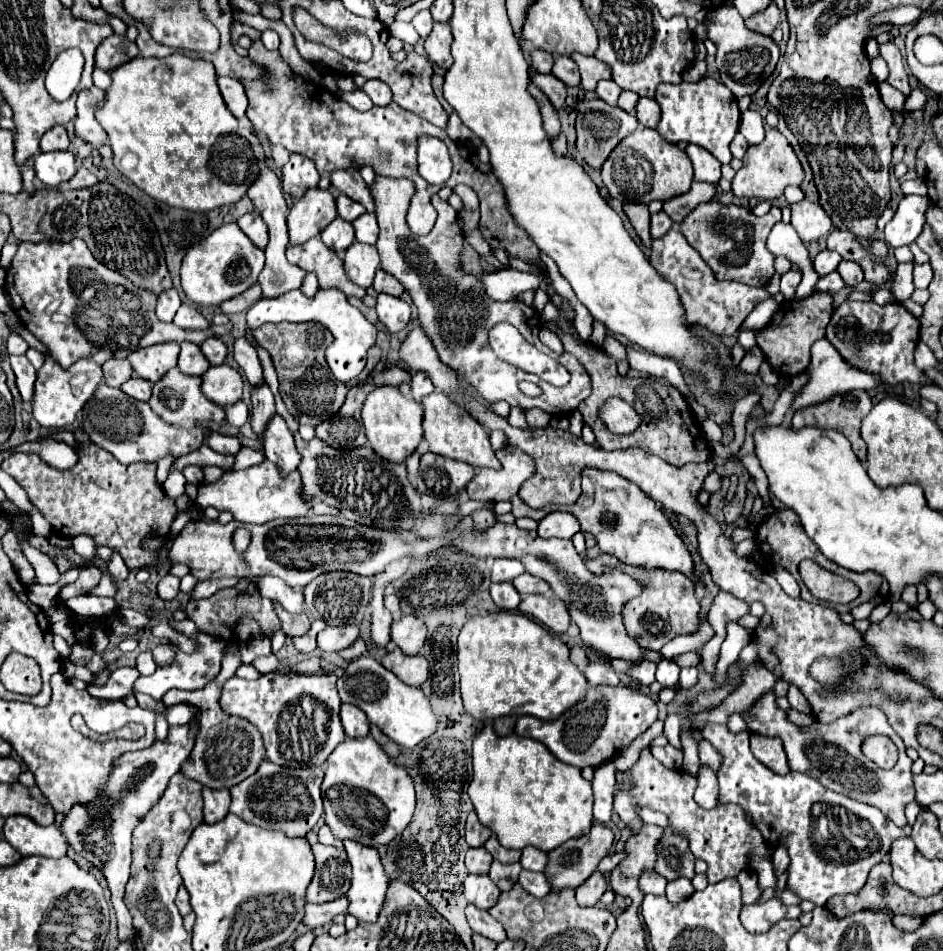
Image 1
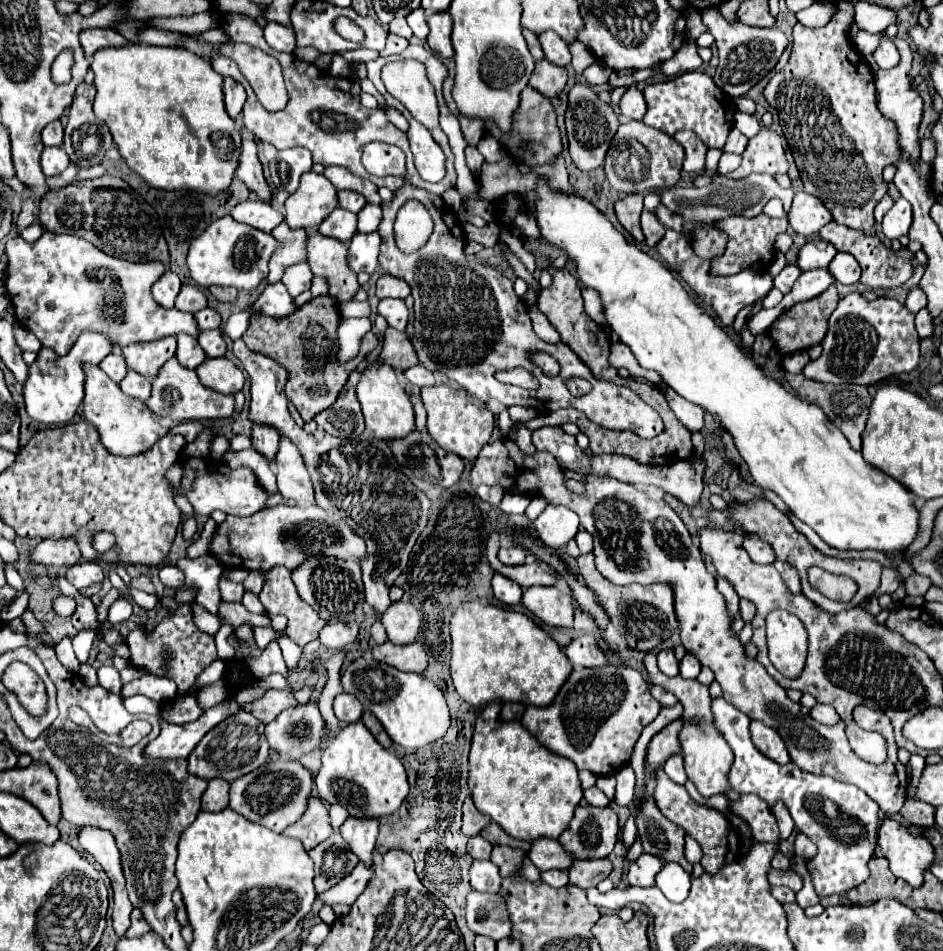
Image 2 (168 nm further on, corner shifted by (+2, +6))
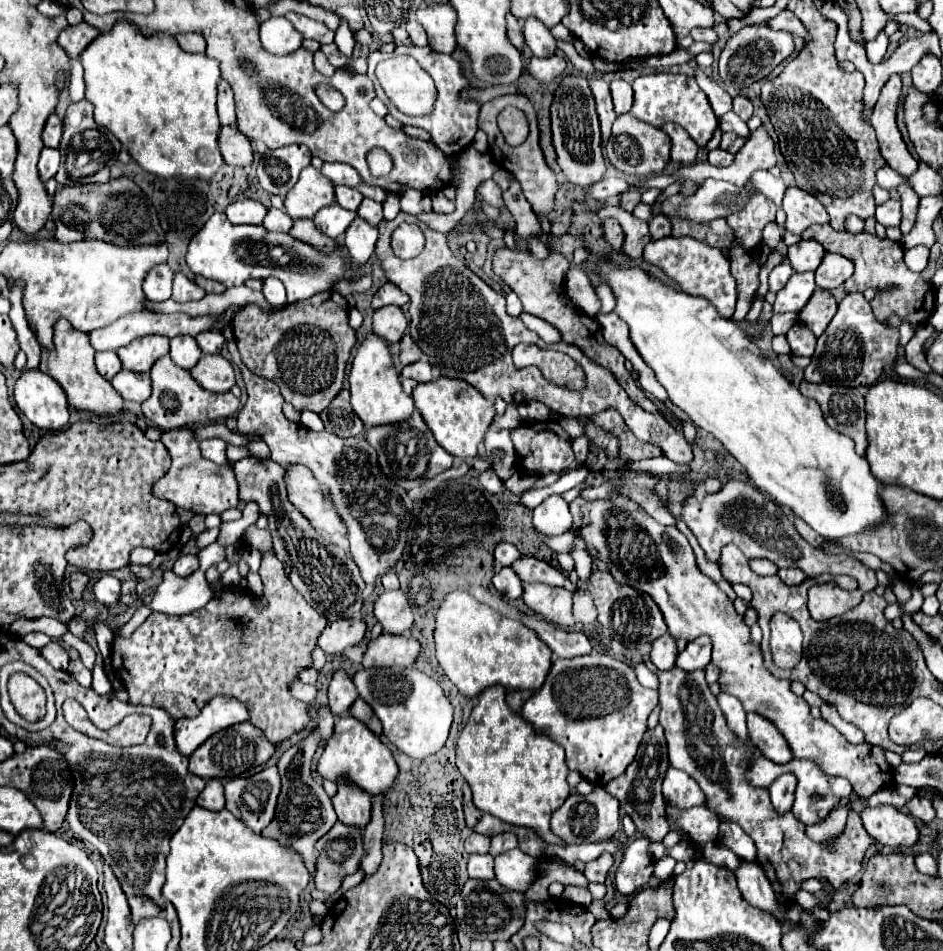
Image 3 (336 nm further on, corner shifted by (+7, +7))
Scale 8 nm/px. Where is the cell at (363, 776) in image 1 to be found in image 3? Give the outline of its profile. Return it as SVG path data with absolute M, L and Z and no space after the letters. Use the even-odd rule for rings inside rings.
M344 715L336 719L334 733L326 741L326 747L318 759L316 771L322 779L330 779L332 783L348 781L350 785L356 785L358 789L376 797L392 789L398 775L398 765L394 761L392 751L364 723L360 723L352 715Z

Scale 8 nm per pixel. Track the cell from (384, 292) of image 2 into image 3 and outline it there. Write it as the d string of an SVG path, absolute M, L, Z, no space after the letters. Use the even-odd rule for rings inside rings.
M386 283L386 285L382 285L382 287L374 293L372 307L374 307L374 309L380 309L380 307L384 307L384 305L398 305L398 307L402 307L402 305L408 303L408 301L410 301L410 297L408 297L404 291L400 291L394 283Z

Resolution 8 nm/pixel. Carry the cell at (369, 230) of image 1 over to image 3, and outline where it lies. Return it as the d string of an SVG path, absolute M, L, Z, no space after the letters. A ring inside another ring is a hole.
M364 199L360 203L358 217L364 219L366 223L370 223L370 225L378 225L382 221L382 205L376 203L376 201L372 201L372 199Z

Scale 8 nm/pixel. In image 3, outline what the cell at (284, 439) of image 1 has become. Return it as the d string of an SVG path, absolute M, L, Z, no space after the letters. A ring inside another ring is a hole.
M290 465L286 469L286 491L290 503L310 521L310 525L326 535L346 535L344 523L332 507L328 491L320 485L310 469L302 465Z

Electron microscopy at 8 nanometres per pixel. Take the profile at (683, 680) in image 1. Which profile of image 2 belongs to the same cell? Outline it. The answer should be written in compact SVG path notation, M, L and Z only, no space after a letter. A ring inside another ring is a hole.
M685 654L685 658L681 660L681 676L683 678L697 678L701 672L701 662L697 662L697 658L693 658L693 654Z

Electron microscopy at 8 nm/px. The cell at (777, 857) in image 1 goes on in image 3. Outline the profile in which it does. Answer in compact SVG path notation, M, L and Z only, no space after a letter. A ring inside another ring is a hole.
M782 775L768 787L768 793L770 793L776 813L782 815L792 809L794 789L796 789L796 777L792 777L792 775Z

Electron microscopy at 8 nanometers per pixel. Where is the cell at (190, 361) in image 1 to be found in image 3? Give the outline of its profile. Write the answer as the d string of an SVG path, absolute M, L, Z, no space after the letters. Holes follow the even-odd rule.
M178 335L170 341L170 357L172 361L182 367L182 369L192 369L200 357L202 357L202 351L196 343L194 337L188 337L188 335Z

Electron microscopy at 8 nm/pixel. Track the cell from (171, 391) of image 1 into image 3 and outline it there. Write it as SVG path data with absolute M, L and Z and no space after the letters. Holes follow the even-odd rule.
M164 355L152 365L152 395L142 403L142 413L144 417L154 423L158 429L168 431L176 427L194 427L194 425L206 425L218 417L230 417L236 413L240 401L234 397L230 391L226 393L210 393L204 387L200 387L190 371L180 369L174 365L174 361Z

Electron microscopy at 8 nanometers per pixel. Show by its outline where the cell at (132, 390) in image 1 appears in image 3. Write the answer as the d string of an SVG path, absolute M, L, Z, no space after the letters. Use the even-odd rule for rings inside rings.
M122 369L112 379L112 385L126 401L136 401L136 403L146 401L150 397L150 389L152 389L148 373L134 373L128 369Z

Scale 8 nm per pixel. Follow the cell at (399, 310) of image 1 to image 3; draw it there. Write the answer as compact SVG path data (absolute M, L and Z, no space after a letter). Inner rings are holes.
M386 305L374 311L374 333L384 337L386 341L398 343L408 327L408 321L400 307Z

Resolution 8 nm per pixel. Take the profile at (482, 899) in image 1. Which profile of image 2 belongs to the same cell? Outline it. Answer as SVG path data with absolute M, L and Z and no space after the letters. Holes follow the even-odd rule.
M473 860L471 870L471 888L479 892L499 892L501 888L501 876L497 866L493 866L491 860Z

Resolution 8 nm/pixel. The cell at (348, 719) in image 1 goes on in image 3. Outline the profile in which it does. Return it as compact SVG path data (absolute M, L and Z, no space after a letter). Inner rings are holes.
M344 671L334 673L328 687L328 701L330 701L332 713L336 717L346 715L352 707L352 701L356 699L358 699L358 693L356 693L356 687L352 685L352 679Z

